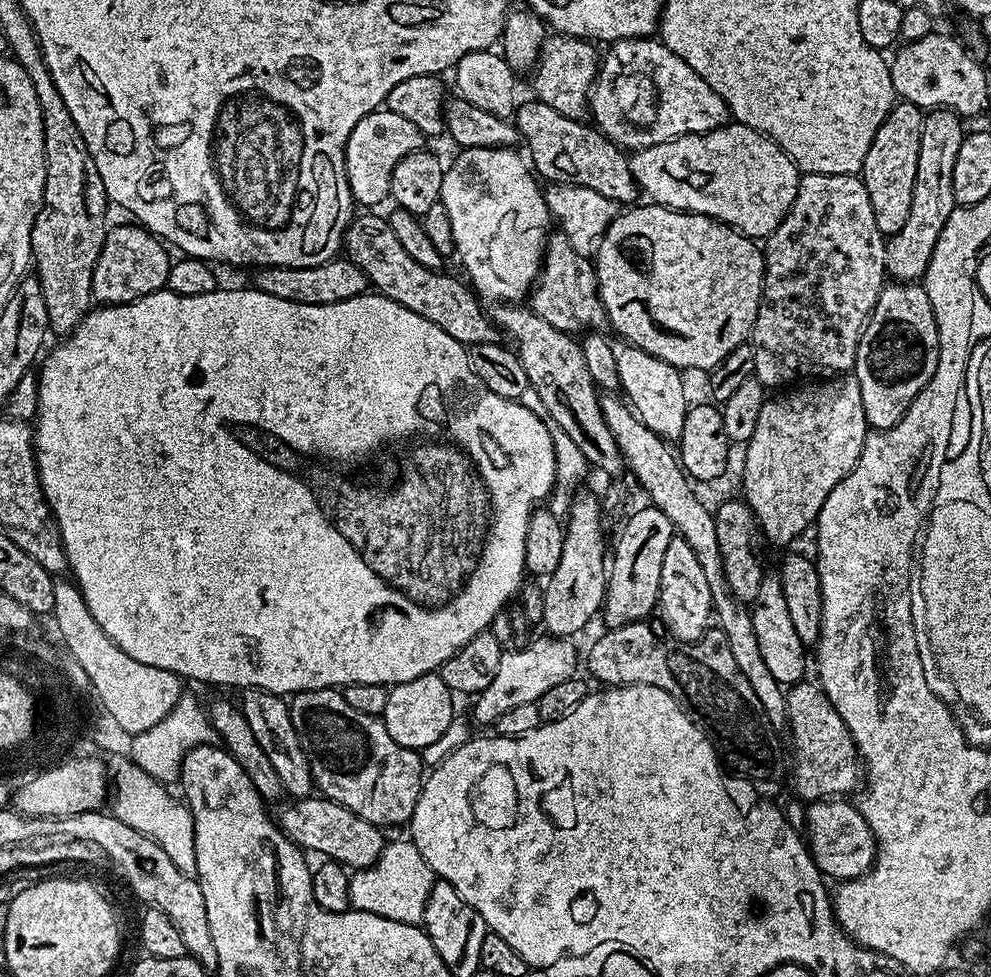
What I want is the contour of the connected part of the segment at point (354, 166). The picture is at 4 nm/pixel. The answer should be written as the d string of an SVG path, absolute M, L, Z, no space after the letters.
M377 110L363 116L354 126L354 130L348 139L348 145L344 148L344 170L348 173L348 184L352 187L352 198L357 205L376 204L379 200L388 200L392 190L392 175L398 165L407 156L413 156L425 147L421 125L416 124L410 118L402 118L402 114L394 114L387 110Z

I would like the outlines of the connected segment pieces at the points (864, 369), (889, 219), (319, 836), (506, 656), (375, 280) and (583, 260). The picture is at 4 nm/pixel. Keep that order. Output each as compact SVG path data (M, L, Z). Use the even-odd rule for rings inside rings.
M888 282L881 288L876 304L872 307L871 314L868 315L868 322L864 326L864 331L860 334L858 350L856 351L856 367L854 375L861 386L862 405L865 407L865 418L873 429L883 430L894 427L898 421L904 417L904 411L910 406L912 399L920 393L920 390L928 385L930 378L934 378L934 370L938 370L938 354L940 353L940 343L938 342L938 326L934 318L934 310L930 306L928 291L920 282Z
M900 102L884 119L882 126L874 134L874 142L870 142L870 150L866 150L866 162L862 169L862 179L866 186L866 194L870 194L870 207L874 209L874 222L878 222L878 230L885 238L890 238L906 226L906 218L910 218L910 204L914 202L914 178L918 174L918 142L922 142L924 133L924 112L915 104Z
M317 796L318 798L303 797L301 806L286 804L280 810L278 823L285 833L297 844L306 850L314 848L320 850L324 846L326 835L326 853L331 859L344 864L345 867L359 870L375 865L386 847L377 825L358 818L349 808L332 800Z
M568 638L547 639L536 640L529 648L517 647L501 655L490 686L486 686L478 696L478 701L489 712L489 717L495 718L514 706L534 704L542 698L542 694L546 694L546 690L550 690L550 686L558 686L558 682L566 682L577 675L573 641Z
M357 215L353 219L346 236L346 256L364 271L369 285L379 295L406 306L406 310L414 310L414 314L426 318L426 322L434 322L434 326L457 345L494 344L501 339L501 329L493 323L489 313L488 316L484 313L473 289L459 275L447 276L444 270L435 272L410 258L402 242L394 238L394 230L390 230L383 215Z
M551 235L544 250L544 266L539 281L530 296L532 311L542 318L542 322L550 322L550 326L559 332L592 334L610 324L599 295L595 263L589 257L578 254L564 235Z

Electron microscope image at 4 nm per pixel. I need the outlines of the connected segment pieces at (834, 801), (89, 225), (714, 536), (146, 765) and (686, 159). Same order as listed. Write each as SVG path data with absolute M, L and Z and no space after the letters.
M816 798L804 809L803 835L806 837L808 851L816 859L816 865L827 878L843 882L863 876L870 867L874 856L872 831L864 821L863 815L855 807L847 804L844 798Z
M37 71L32 81L38 94L38 106L42 106L46 138L44 203L32 227L32 254L40 270L38 276L44 289L51 331L68 334L88 313L94 300L94 266L104 245L110 201L106 186L102 186L102 174L98 174L98 166L94 166L94 158L90 158L86 138L82 138L74 118L70 118L70 110L66 110L66 102L62 102L62 94L58 94L51 73Z
M684 502L676 512L671 513L671 518L675 531L683 540L690 542L690 550L694 550L694 554L698 554L698 562L702 562L702 570L706 570L706 582L710 582L712 606L719 631L723 632L724 637L728 639L730 654L734 654L734 662L738 662L738 668L742 670L742 674L746 674L746 682L750 682L750 686L754 686L754 694L758 694L758 702L762 702L767 723L783 725L786 720L784 715L785 689L774 678L774 674L770 674L766 661L762 658L762 650L758 646L758 638L754 634L751 611L747 607L741 606L728 591L728 583L724 578L724 567L720 561L720 551L718 550L717 517L713 513L711 516L704 504Z
M184 694L157 725L151 726L147 732L133 735L130 742L135 752L133 755L151 777L157 781L158 779L179 781L188 753L201 745L207 745L213 736L214 731L209 713L204 713L203 706L194 697Z
M732 122L723 128L715 128L712 132L675 136L674 139L663 140L660 144L649 143L647 147L631 154L628 166L632 177L636 179L637 189L643 195L645 192L651 203L675 208L678 212L697 212L714 220L723 220L745 236L771 236L782 218L786 218L798 194L802 175L799 167L779 144L775 144L769 136L757 132L755 128L749 128L747 124Z

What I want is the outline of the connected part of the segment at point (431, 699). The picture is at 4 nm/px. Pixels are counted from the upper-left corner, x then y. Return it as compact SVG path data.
M439 671L427 672L418 678L410 678L410 682L393 684L388 688L386 710L382 717L386 730L390 730L390 738L403 748L417 750L436 742L454 717L452 710L454 693L448 688Z

